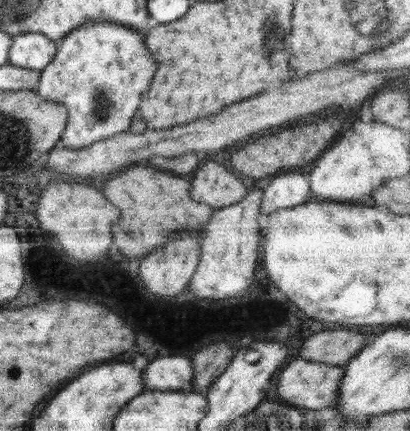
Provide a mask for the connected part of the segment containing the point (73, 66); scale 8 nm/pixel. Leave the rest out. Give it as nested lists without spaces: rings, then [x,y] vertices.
[[[153,19],[147,21],[148,29],[143,33],[109,21],[87,20],[83,24],[82,27],[69,32],[69,35],[65,35],[58,42],[53,61],[41,70],[39,83],[35,87],[35,90],[43,99],[61,103],[67,109],[67,125],[61,137],[61,143],[69,149],[89,147],[93,143],[127,131],[135,111],[139,109],[141,95],[149,89],[153,73],[157,69],[155,61],[151,59],[151,53],[144,43],[147,33],[158,25]]]

